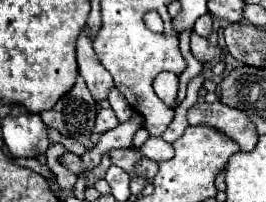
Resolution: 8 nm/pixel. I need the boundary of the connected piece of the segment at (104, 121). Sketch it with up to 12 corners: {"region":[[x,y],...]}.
{"region":[[111,108],[101,110],[91,132],[91,144],[97,146],[101,134],[119,124]]}

